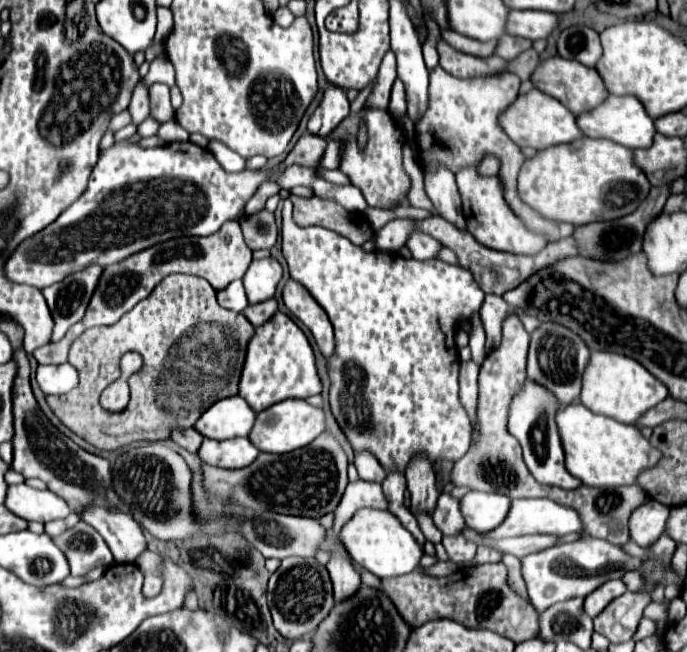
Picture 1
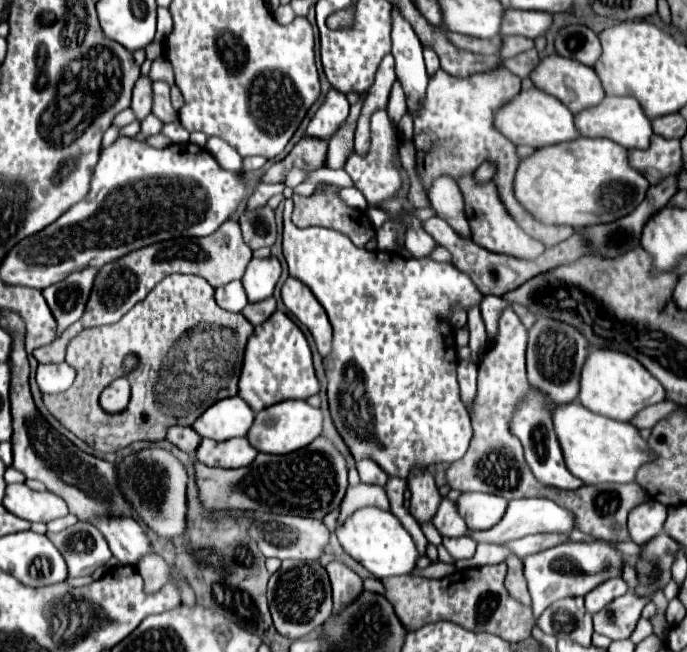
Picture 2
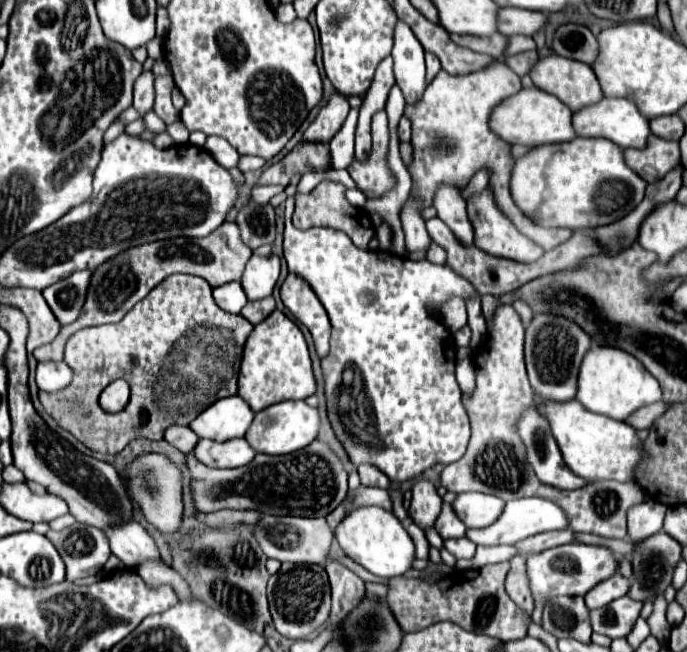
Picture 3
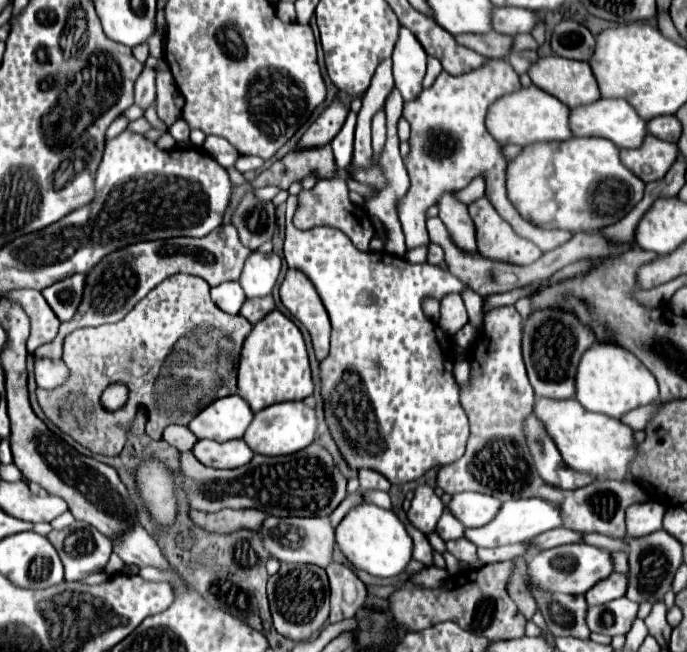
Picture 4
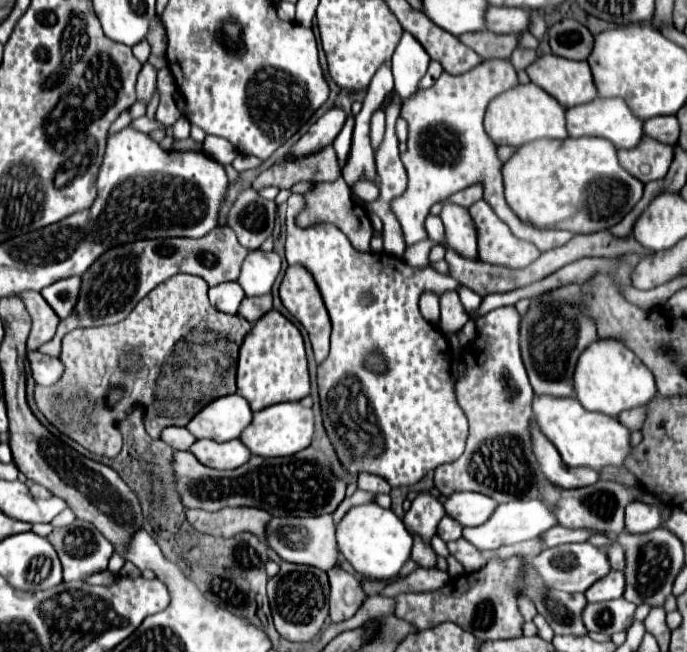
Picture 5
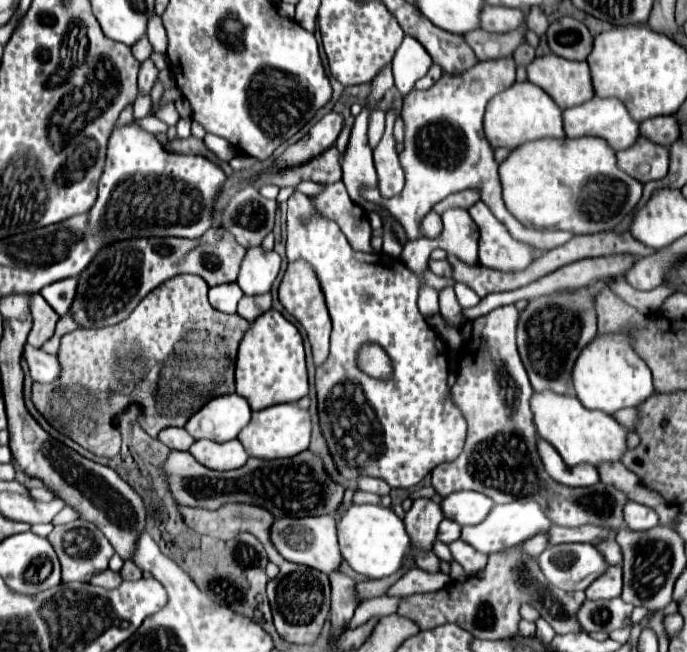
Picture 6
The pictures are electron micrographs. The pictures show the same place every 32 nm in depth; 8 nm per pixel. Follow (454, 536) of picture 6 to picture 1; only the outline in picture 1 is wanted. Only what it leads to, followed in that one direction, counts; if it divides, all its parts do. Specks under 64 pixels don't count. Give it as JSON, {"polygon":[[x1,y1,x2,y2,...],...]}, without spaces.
{"polygon":[[442,494,438,500,438,506,432,514,436,528,444,536,458,536,464,530,464,518,460,514,460,502,452,498,450,494]]}

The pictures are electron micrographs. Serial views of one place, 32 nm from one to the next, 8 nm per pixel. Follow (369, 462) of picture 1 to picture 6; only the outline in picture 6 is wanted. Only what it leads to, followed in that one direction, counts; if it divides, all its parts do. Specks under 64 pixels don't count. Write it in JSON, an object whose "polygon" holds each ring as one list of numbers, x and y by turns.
{"polygon":[[360,478,358,486,364,492,374,492,374,494,380,494,380,496,386,496,390,492,390,486,384,484,384,480,376,480,376,478]]}

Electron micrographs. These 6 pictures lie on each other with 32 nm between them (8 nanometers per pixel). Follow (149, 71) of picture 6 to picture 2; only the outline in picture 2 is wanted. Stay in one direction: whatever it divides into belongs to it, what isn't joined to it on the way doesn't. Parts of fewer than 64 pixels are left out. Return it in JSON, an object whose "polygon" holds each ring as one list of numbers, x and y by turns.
{"polygon":[[140,76,134,86,132,96,132,110,136,112,138,120,144,120,152,108,152,80,150,76]]}

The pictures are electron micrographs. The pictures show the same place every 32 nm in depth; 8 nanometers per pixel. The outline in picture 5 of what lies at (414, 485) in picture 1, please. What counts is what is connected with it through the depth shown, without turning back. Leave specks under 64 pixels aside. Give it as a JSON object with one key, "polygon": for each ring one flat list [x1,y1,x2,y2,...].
{"polygon":[[420,494,412,502,412,508,406,512,404,524,406,524,406,528,408,528,408,532,412,536,416,534,420,540,430,544,430,540,436,534,436,526,442,520,442,516,444,516,442,504,430,494]]}

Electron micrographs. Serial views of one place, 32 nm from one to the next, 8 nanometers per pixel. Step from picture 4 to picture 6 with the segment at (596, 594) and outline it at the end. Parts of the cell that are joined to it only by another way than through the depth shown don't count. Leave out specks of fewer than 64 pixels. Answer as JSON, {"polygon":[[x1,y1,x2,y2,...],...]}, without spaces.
{"polygon":[[618,564,616,566,608,566,606,572,586,588,586,598,588,600,618,598,620,596,620,588,622,588,622,568]]}

